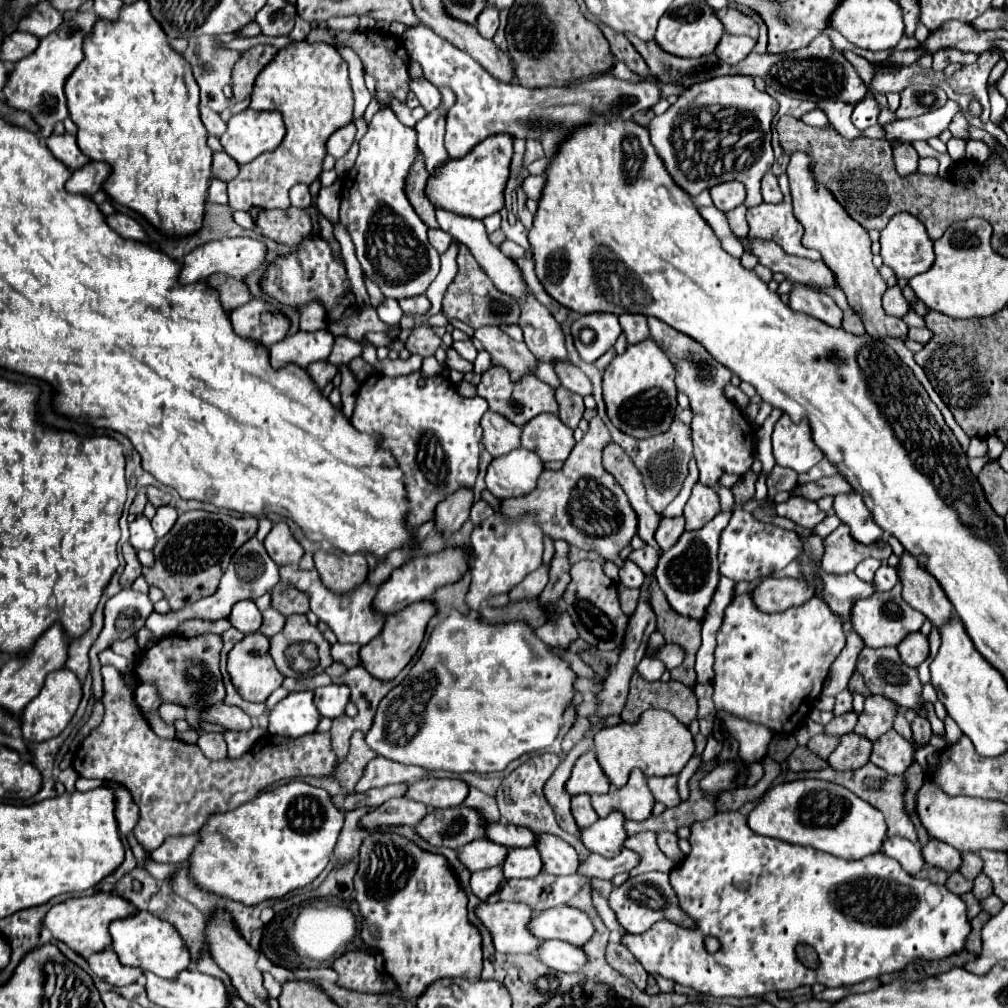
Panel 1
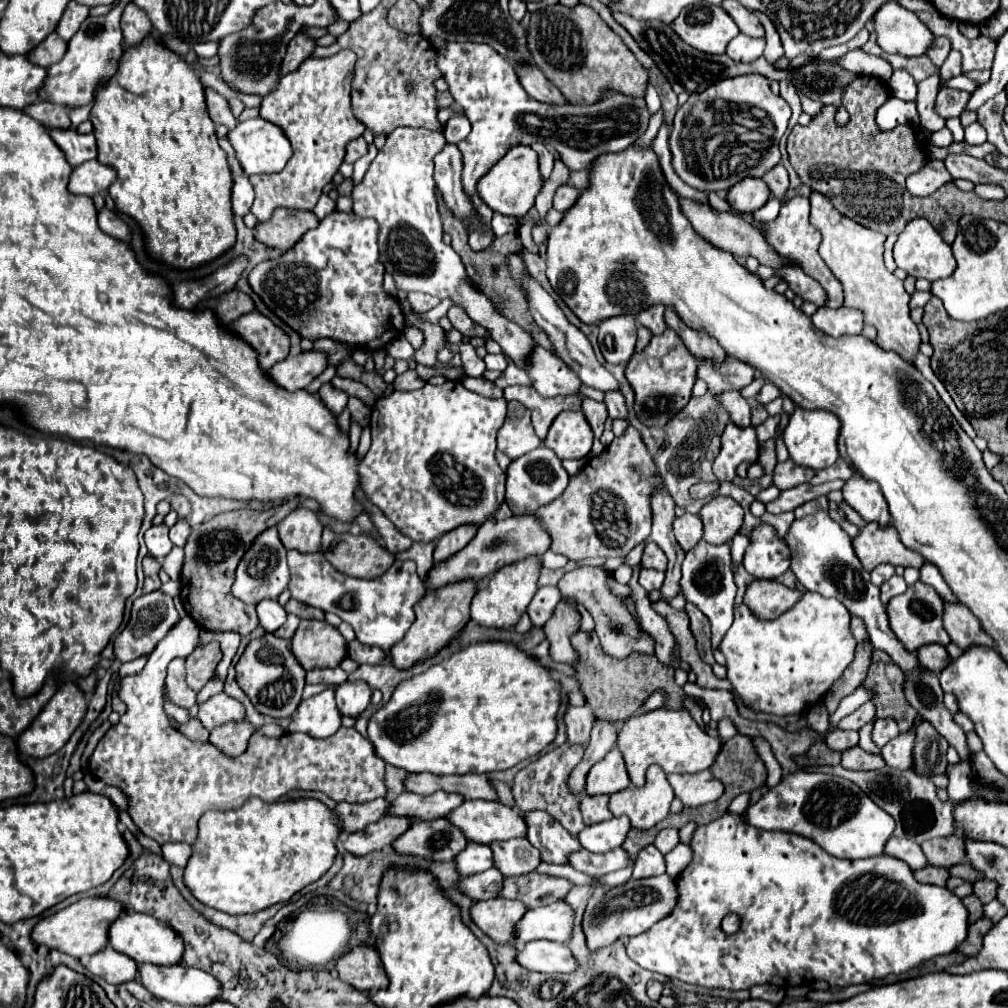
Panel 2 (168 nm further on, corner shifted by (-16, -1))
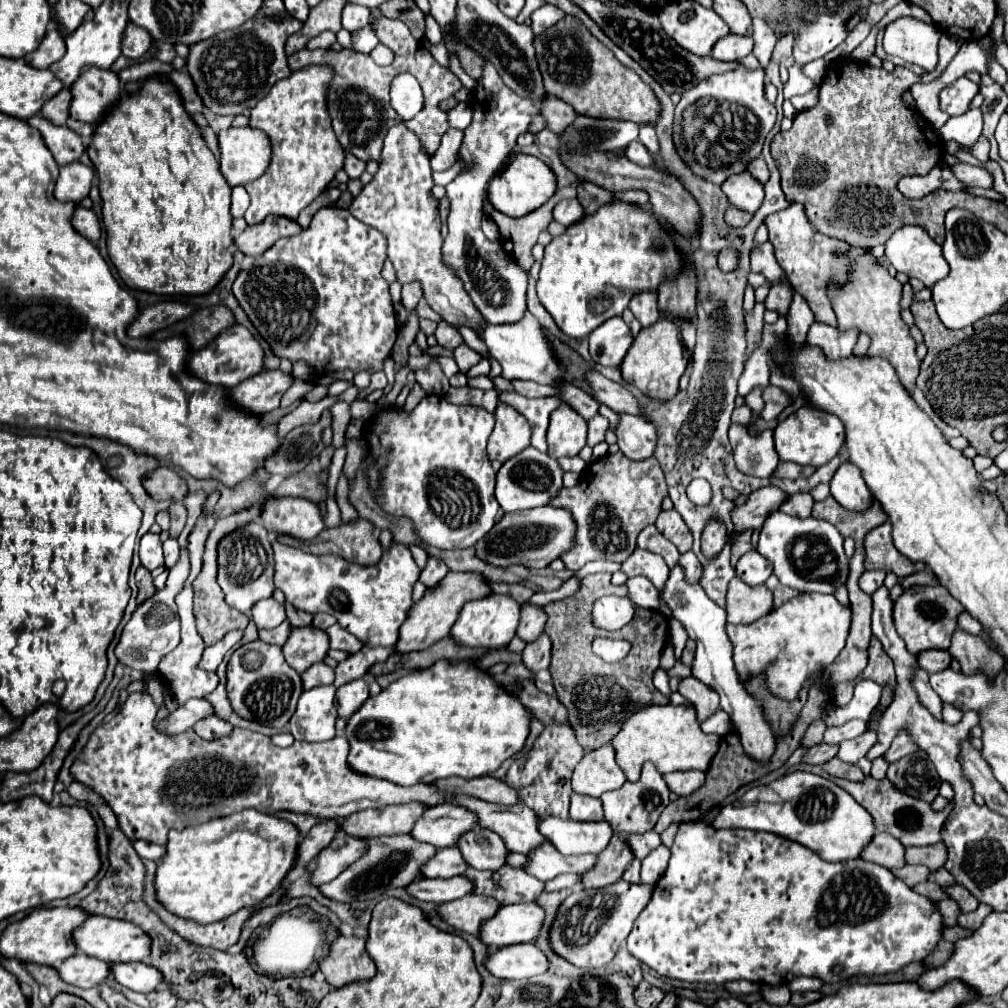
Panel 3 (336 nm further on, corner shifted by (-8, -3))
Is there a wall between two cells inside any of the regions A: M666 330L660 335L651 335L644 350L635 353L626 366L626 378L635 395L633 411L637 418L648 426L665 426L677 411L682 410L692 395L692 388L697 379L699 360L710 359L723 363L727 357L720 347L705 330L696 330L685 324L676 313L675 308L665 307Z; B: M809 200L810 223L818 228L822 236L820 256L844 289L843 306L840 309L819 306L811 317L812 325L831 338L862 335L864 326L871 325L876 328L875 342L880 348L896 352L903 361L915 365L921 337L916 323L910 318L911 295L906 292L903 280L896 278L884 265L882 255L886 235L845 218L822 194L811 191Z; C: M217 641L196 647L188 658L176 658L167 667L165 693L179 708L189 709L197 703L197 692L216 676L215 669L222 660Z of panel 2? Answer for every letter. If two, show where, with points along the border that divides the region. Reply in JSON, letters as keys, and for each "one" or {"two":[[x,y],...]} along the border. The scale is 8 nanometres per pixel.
{"A":{"two":[[667,327],[669,326],[675,331],[690,353],[698,360]]},"B":{"two":[[843,306],[857,309],[863,316],[865,324]]},"C":{"two":[[185,659],[185,681],[196,692]]}}

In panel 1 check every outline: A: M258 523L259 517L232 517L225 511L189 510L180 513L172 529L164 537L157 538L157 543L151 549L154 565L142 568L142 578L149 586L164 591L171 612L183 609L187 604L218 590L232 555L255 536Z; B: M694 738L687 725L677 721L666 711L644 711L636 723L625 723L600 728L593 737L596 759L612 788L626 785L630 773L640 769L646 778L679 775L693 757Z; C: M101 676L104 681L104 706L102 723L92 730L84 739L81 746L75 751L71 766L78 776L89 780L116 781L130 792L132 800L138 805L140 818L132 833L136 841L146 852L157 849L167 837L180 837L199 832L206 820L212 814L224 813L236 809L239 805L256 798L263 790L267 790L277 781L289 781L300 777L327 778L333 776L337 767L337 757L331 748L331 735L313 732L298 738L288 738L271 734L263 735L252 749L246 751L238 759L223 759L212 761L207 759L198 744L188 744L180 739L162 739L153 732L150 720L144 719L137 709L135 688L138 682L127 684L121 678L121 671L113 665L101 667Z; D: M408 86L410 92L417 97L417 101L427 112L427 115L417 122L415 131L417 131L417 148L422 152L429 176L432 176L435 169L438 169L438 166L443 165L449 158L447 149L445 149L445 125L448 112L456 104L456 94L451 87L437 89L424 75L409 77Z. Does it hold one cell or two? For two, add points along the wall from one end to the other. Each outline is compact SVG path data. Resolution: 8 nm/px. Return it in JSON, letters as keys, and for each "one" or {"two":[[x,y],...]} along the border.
{"A":"one","B":"one","C":"one","D":{"two":[[438,89],[440,101],[427,112]]}}

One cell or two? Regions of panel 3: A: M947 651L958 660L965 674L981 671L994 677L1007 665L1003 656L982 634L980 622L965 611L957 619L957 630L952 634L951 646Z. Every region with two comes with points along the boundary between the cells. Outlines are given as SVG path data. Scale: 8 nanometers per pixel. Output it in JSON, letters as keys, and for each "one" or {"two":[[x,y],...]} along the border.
{"A":{"two":[[957,628],[960,627],[974,635],[981,634]]}}

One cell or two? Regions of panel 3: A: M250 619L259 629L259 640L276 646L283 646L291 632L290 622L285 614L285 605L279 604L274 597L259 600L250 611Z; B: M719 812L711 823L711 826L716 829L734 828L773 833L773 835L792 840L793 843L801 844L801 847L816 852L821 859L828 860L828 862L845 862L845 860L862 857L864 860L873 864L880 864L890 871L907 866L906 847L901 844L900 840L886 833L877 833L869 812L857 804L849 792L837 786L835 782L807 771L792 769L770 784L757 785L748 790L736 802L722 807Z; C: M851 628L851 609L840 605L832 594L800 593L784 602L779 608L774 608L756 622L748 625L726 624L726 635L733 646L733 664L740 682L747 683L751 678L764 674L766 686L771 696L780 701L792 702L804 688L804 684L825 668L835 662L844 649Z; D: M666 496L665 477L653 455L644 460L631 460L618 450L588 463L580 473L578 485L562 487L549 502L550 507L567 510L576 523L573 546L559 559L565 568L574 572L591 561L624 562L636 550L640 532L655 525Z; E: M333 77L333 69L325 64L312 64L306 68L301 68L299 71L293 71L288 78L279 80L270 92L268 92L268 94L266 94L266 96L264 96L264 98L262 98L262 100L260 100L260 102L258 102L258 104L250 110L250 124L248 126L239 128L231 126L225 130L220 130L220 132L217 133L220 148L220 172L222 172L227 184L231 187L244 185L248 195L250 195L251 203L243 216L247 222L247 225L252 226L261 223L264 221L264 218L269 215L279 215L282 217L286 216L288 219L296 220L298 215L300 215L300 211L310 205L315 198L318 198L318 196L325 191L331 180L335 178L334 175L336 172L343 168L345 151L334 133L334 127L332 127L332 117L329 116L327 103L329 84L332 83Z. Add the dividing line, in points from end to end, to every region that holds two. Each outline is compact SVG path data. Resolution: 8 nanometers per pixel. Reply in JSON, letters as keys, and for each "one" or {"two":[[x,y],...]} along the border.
{"A":{"two":[[287,619],[284,619],[274,627],[259,629]]},"B":{"two":[[876,832],[863,848],[860,853],[861,856]]},"C":"one","D":"one","E":{"two":[[248,125],[259,128],[267,136],[271,144],[271,159],[256,179],[244,185]]}}

